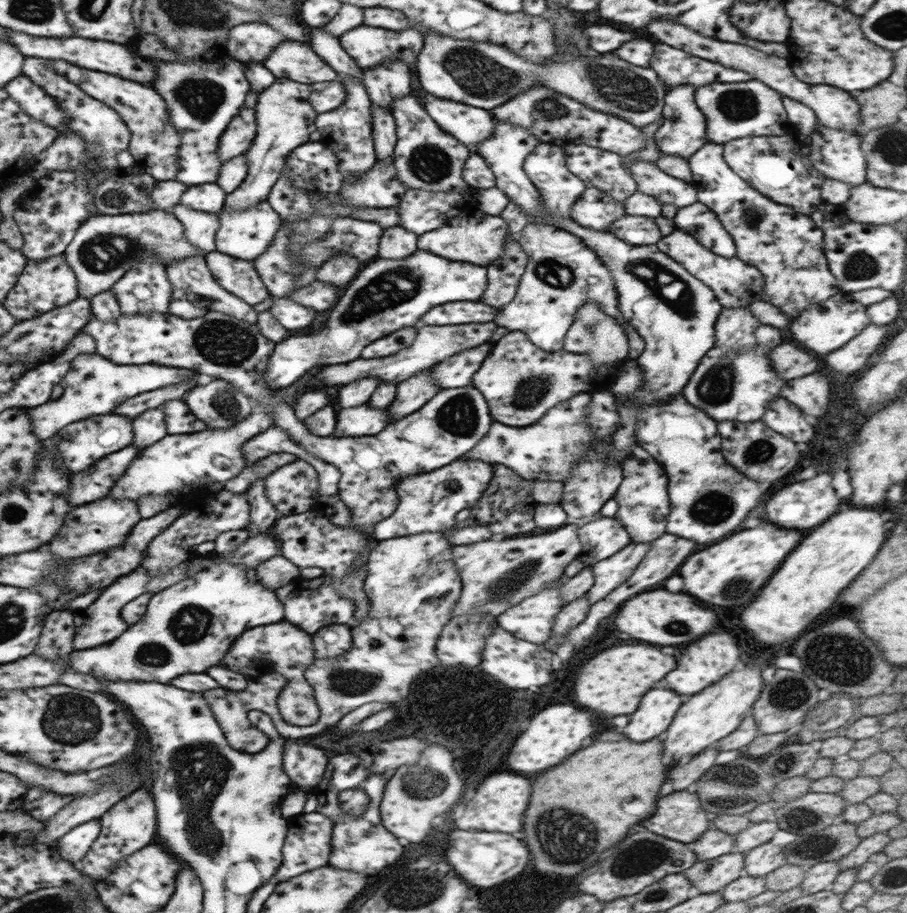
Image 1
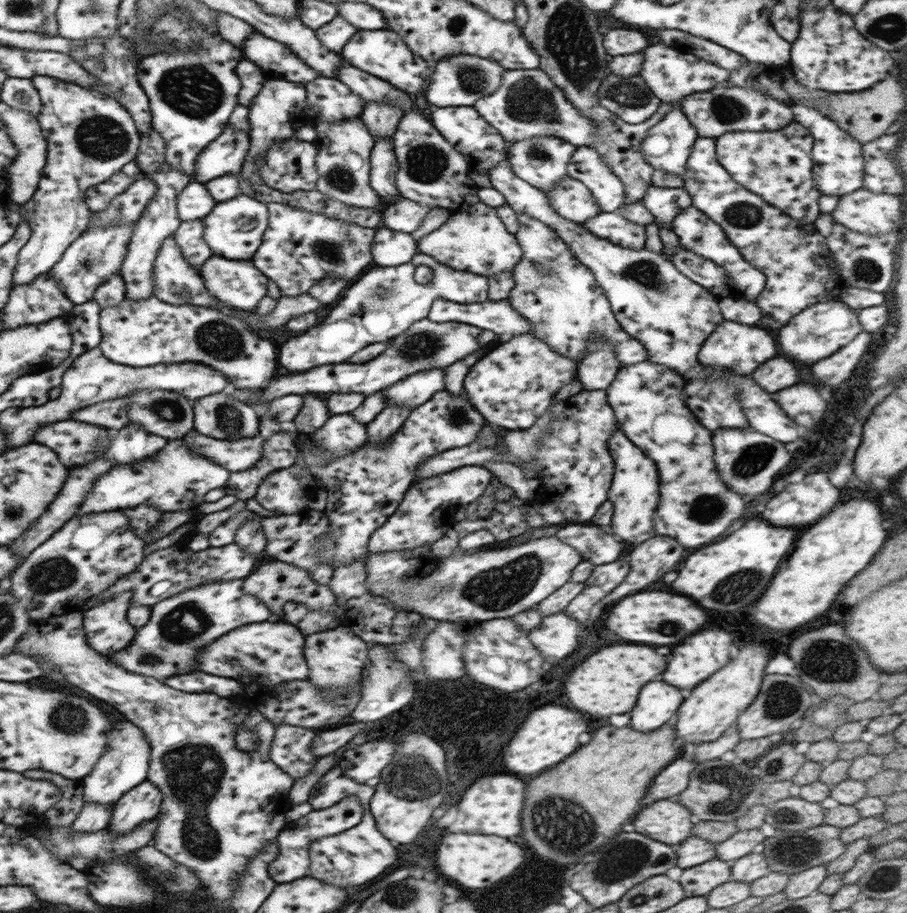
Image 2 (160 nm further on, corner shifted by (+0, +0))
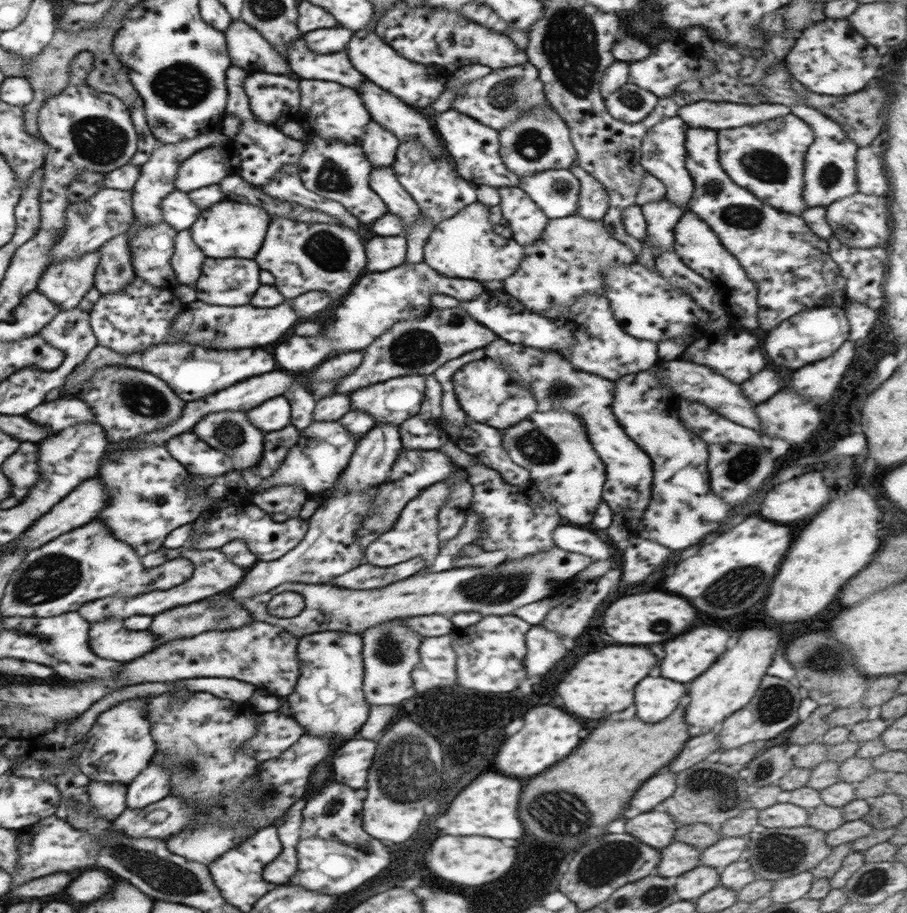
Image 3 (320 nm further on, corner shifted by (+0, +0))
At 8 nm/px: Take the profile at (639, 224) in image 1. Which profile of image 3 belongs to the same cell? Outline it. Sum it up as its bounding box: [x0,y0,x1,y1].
[503,214,633,313]

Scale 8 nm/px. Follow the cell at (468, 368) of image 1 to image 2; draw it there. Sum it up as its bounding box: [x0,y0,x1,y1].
[382,368,446,411]

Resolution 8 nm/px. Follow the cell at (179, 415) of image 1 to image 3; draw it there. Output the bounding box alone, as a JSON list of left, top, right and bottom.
[72,366,184,442]

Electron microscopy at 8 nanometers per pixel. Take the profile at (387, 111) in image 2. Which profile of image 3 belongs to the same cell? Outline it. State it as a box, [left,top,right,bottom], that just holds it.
[361,120,400,168]

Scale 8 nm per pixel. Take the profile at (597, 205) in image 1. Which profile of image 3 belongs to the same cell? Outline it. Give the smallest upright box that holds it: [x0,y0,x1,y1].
[519,169,581,218]

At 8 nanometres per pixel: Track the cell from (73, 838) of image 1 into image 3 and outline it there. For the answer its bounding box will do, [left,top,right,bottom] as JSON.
[87,780,127,821]

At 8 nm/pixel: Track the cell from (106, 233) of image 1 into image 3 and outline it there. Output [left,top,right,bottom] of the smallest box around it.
[37,249,101,311]

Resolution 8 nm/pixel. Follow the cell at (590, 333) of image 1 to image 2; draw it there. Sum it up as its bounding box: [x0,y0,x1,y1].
[577,338,618,390]

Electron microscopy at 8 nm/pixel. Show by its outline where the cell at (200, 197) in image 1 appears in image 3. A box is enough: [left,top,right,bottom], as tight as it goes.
[161,190,202,232]

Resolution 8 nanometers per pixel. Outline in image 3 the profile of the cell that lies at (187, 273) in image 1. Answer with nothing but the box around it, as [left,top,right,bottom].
[129,221,181,292]

